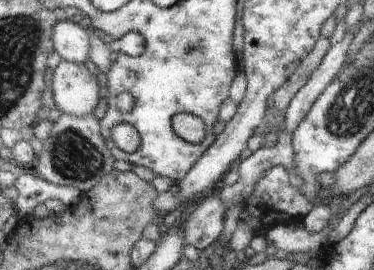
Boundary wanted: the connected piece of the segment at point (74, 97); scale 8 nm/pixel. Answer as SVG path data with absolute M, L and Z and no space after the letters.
M64 60L54 73L52 89L55 102L65 114L88 116L102 102L100 75L90 72L85 64Z

